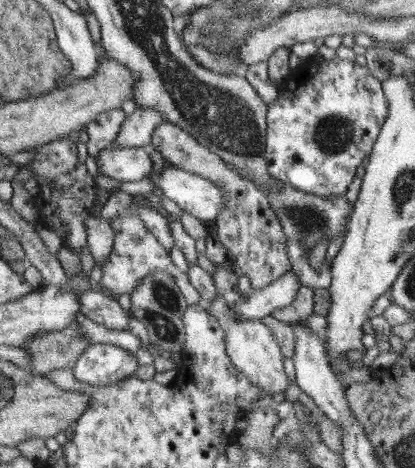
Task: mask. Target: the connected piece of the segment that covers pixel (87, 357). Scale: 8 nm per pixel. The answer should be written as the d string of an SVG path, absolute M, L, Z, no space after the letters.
M96 343L84 350L72 372L82 384L110 386L134 375L138 367L135 354L114 344Z

